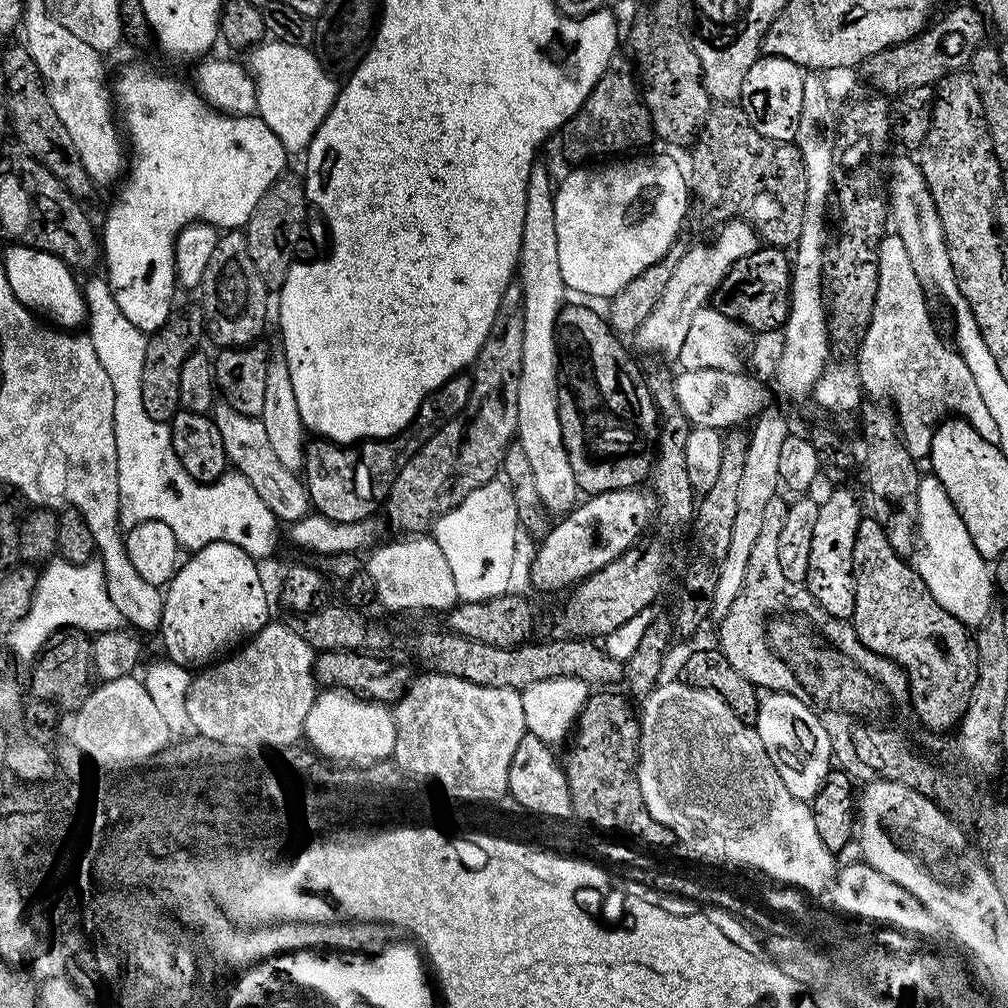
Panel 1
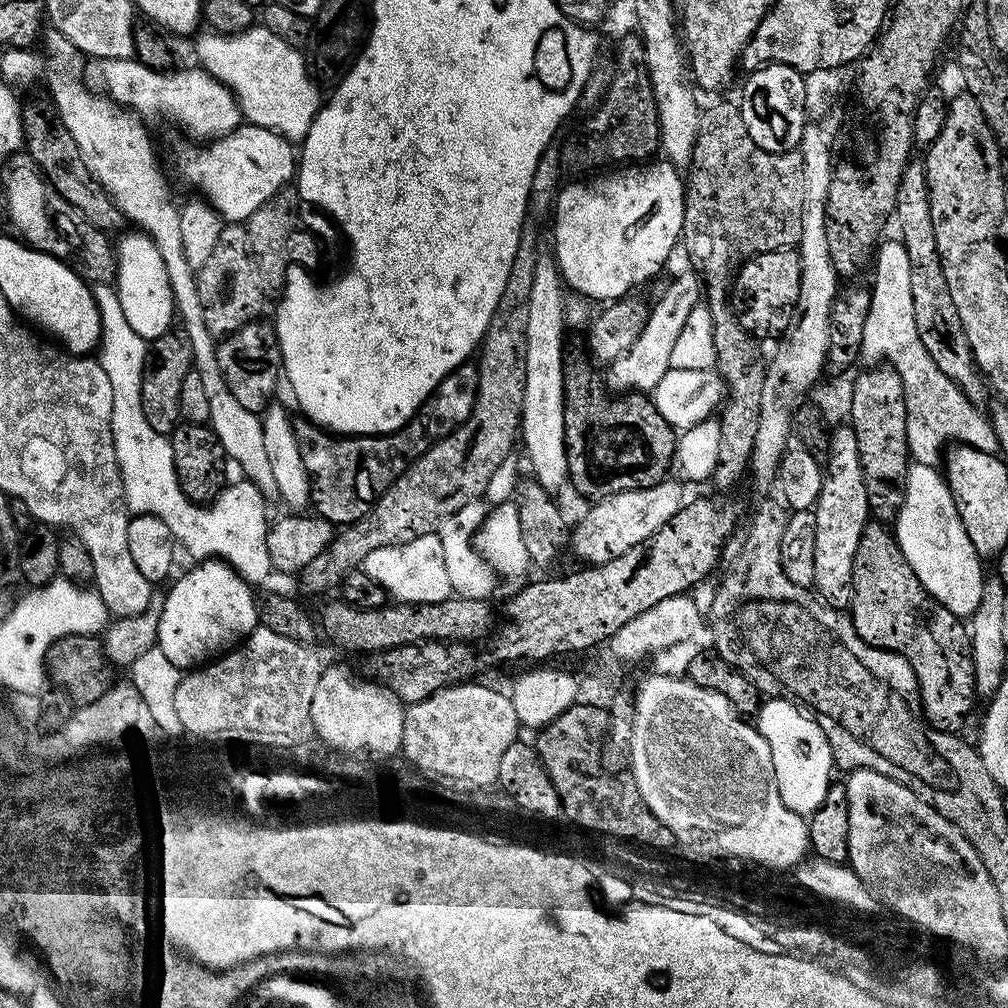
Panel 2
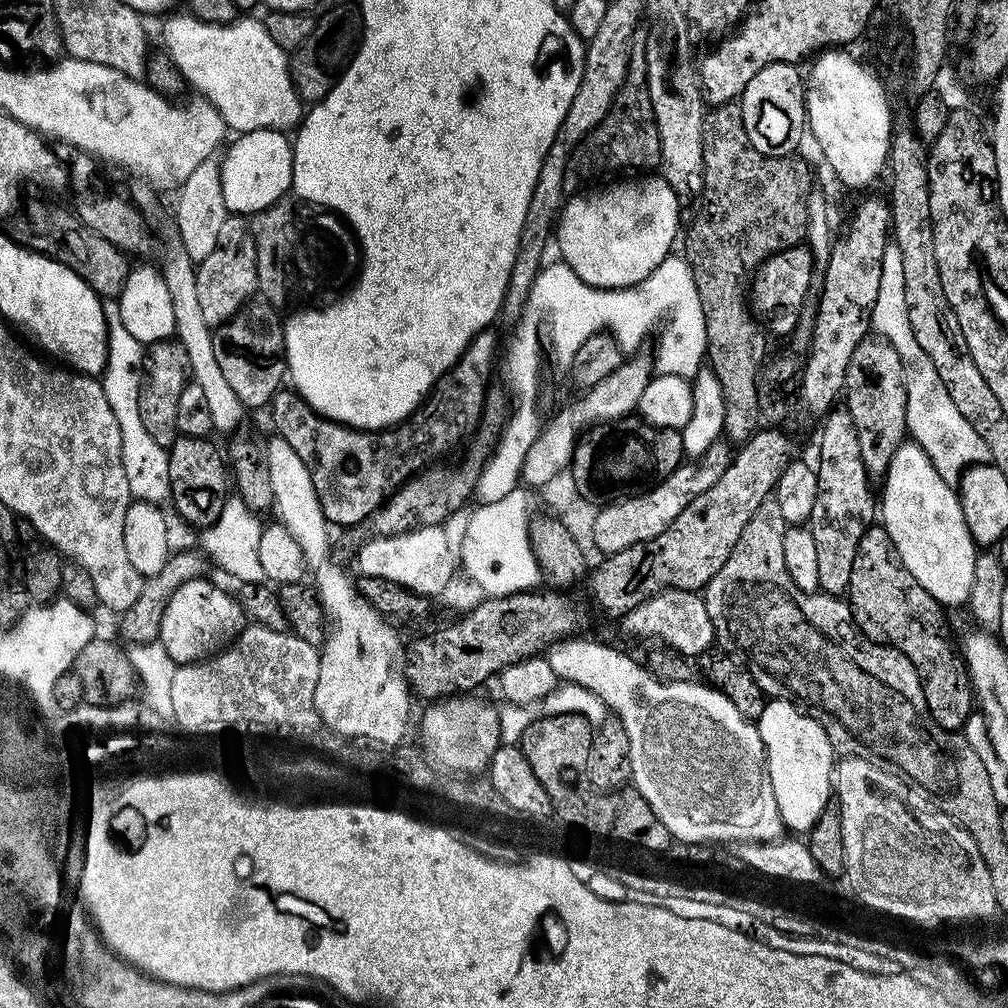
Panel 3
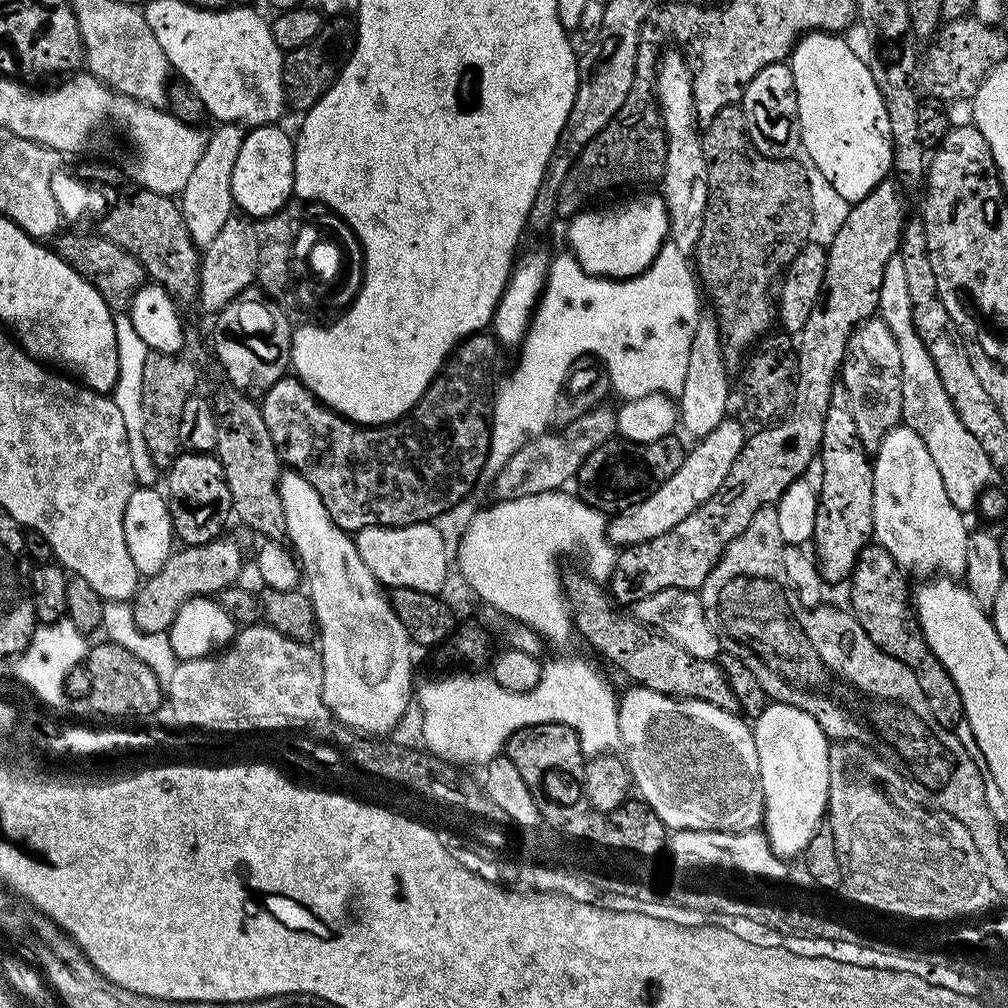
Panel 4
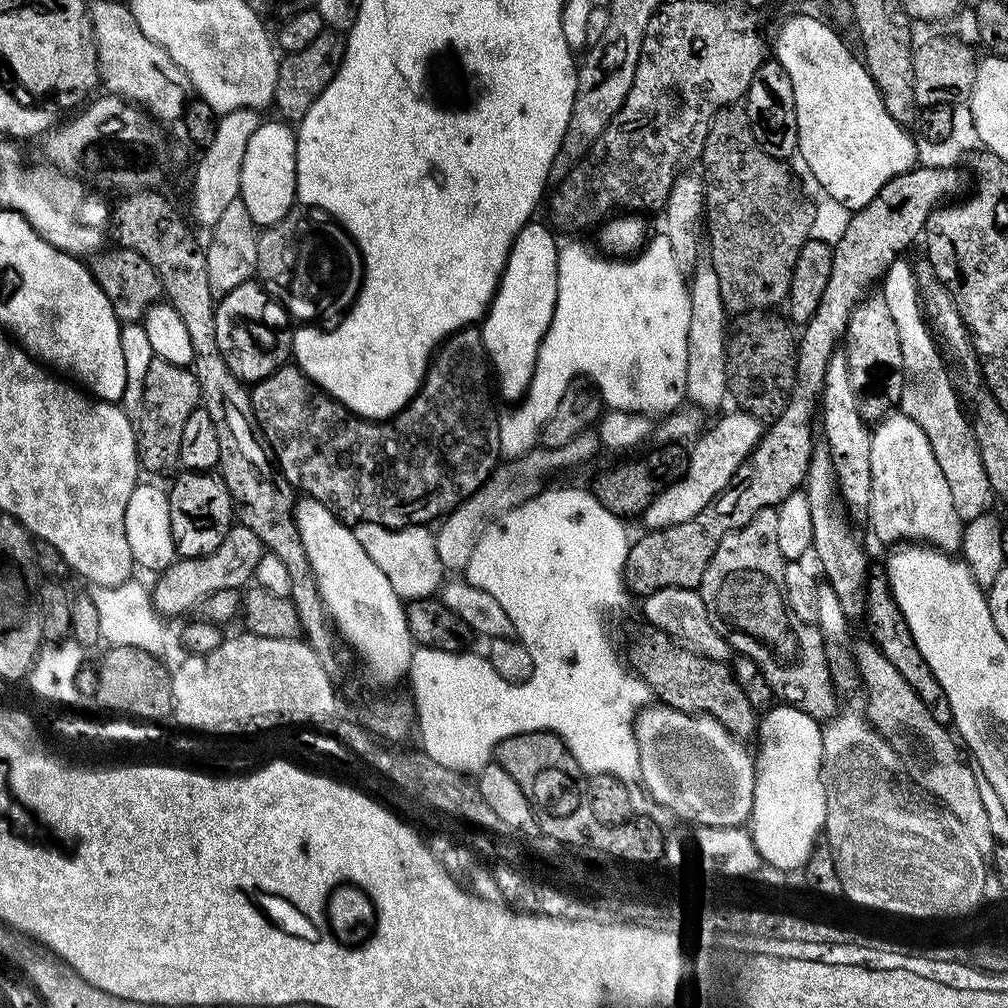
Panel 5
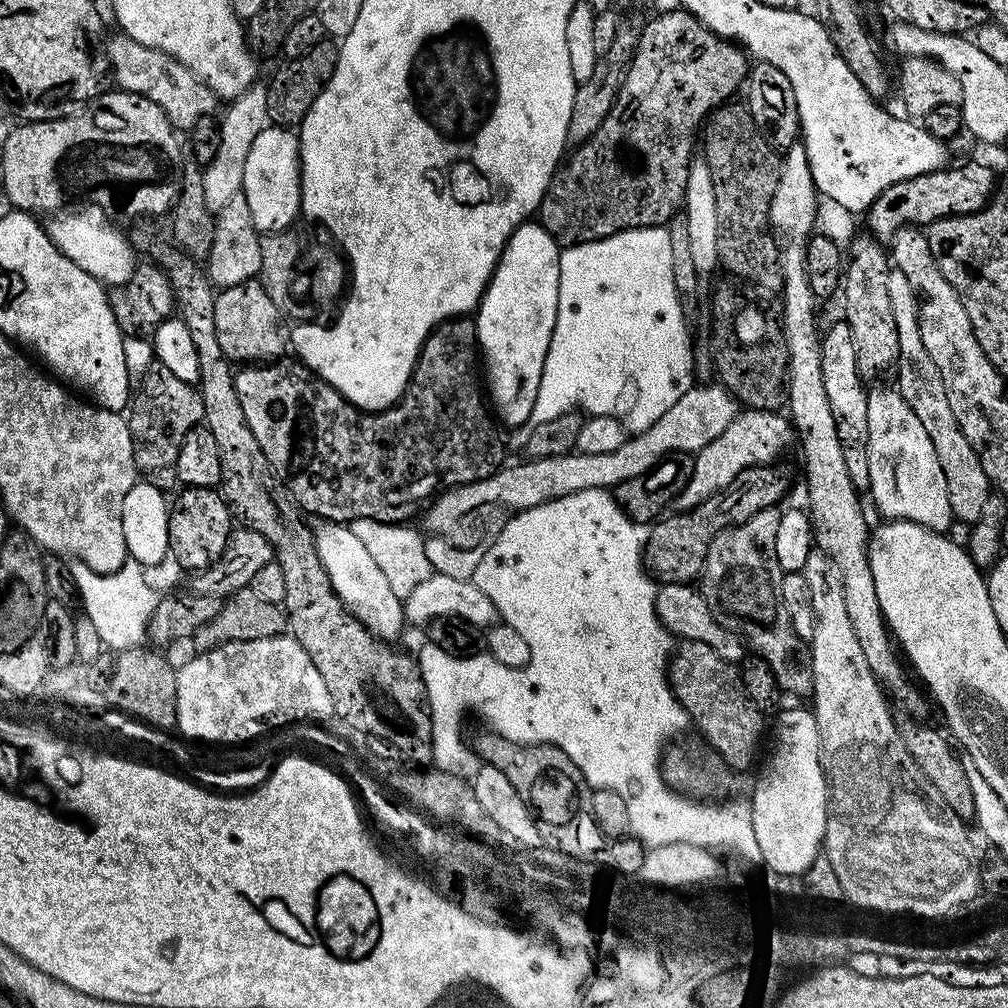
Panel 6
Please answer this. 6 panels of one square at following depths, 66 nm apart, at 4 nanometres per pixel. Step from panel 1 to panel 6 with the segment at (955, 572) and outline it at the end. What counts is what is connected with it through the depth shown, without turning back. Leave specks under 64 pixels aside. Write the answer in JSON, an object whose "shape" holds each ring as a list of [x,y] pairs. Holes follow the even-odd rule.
{"shape":[[[884,386],[873,387],[868,393],[870,482],[867,491],[872,492],[872,500],[885,521],[909,520],[934,532],[947,533],[954,517],[946,490],[946,474],[942,474],[942,462],[934,454],[934,442],[930,442],[930,434],[926,434],[918,414],[910,410],[899,391],[895,387],[880,387]]]}

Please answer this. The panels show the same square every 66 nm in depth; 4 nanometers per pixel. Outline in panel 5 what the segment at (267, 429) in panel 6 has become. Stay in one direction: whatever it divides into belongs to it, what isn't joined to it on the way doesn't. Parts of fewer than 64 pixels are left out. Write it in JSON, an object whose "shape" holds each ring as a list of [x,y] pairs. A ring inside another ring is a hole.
{"shape":[[[465,326],[463,328],[459,328],[456,332],[449,332],[448,337],[445,340],[440,341],[439,348],[435,349],[432,353],[432,359],[428,361],[425,370],[424,370],[424,379],[422,381],[422,387],[417,391],[416,395],[409,399],[408,403],[403,405],[402,414],[397,415],[395,419],[391,422],[377,422],[374,420],[366,420],[356,415],[354,412],[350,412],[344,404],[340,404],[337,402],[334,397],[328,395],[327,392],[324,392],[316,385],[313,380],[304,373],[302,369],[299,368],[295,363],[289,362],[284,364],[278,370],[274,370],[274,374],[270,374],[266,378],[262,378],[261,380],[257,380],[255,384],[251,385],[250,391],[252,393],[252,415],[256,421],[256,427],[263,439],[266,441],[271,455],[274,457],[275,463],[278,465],[278,471],[281,472],[284,477],[287,478],[288,483],[292,485],[293,489],[299,490],[300,488],[305,497],[317,500],[318,502],[322,502],[322,506],[326,506],[330,509],[330,511],[338,517],[340,521],[349,525],[355,526],[357,524],[381,524],[382,526],[386,526],[387,528],[410,528],[413,526],[428,526],[431,525],[431,520],[439,521],[441,518],[444,518],[448,515],[449,512],[455,510],[459,504],[467,499],[468,496],[474,495],[474,493],[485,483],[488,479],[490,479],[491,474],[497,468],[497,465],[501,463],[502,457],[500,455],[500,443],[498,442],[498,426],[500,425],[498,419],[497,409],[492,409],[492,392],[494,396],[494,388],[490,383],[490,361],[488,358],[488,352],[484,348],[484,333],[481,331],[479,327],[476,326]]]}

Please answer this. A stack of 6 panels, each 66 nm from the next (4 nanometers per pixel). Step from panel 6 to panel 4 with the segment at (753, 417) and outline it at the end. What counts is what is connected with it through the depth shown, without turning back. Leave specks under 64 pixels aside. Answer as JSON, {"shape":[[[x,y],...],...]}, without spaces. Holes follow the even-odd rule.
{"shape":[[[726,418],[720,425],[715,426],[710,434],[697,439],[692,444],[693,448],[691,445],[687,449],[680,469],[670,474],[670,478],[666,478],[666,482],[662,482],[658,490],[654,490],[642,502],[615,513],[607,521],[608,539],[613,545],[627,546],[646,542],[650,538],[658,538],[658,534],[666,534],[674,530],[674,526],[678,526],[678,522],[682,522],[686,514],[698,510],[702,502],[714,498],[722,482],[726,482],[726,474],[730,474],[730,466],[734,466],[734,458],[738,458],[745,439],[746,431],[744,432],[743,426],[732,418]]]}

